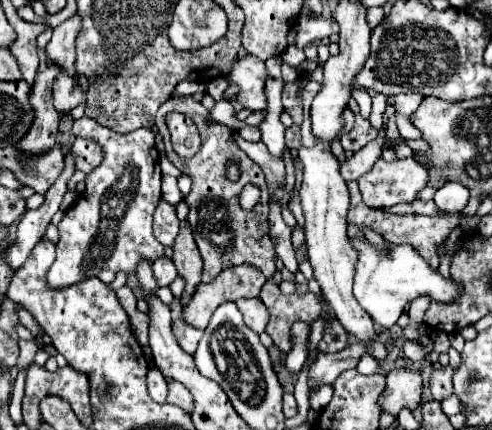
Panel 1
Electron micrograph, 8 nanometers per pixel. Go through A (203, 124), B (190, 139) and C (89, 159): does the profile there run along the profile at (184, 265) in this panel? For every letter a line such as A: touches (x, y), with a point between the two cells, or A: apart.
A: touches (198, 249)
B: apart
C: apart

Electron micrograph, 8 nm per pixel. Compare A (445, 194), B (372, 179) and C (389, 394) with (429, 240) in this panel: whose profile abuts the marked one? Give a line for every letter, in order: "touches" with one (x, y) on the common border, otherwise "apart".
A: touches (452, 211)
B: touches (363, 200)
C: apart

